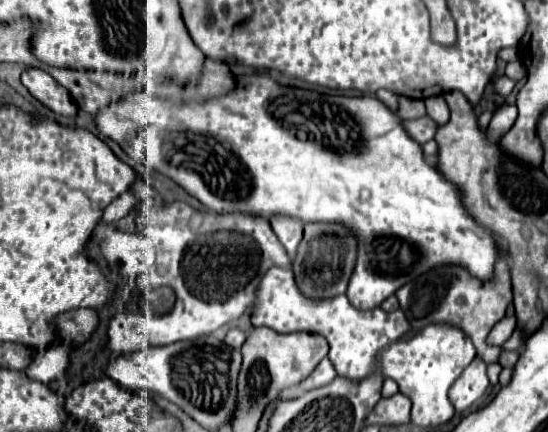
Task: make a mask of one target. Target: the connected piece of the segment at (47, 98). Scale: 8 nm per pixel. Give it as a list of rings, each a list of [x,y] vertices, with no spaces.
[[[26,68],[20,76],[22,84],[30,90],[34,98],[38,98],[44,106],[48,106],[52,112],[62,116],[74,116],[76,106],[70,100],[70,94],[58,86],[58,82],[52,80],[50,74],[38,70],[38,68]]]

